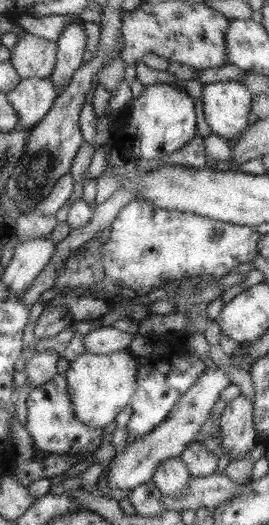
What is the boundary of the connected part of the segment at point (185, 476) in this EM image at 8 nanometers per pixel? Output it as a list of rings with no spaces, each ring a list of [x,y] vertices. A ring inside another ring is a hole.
[[[179,457],[163,460],[152,475],[153,483],[165,495],[184,494],[188,481],[192,478],[187,464]]]

